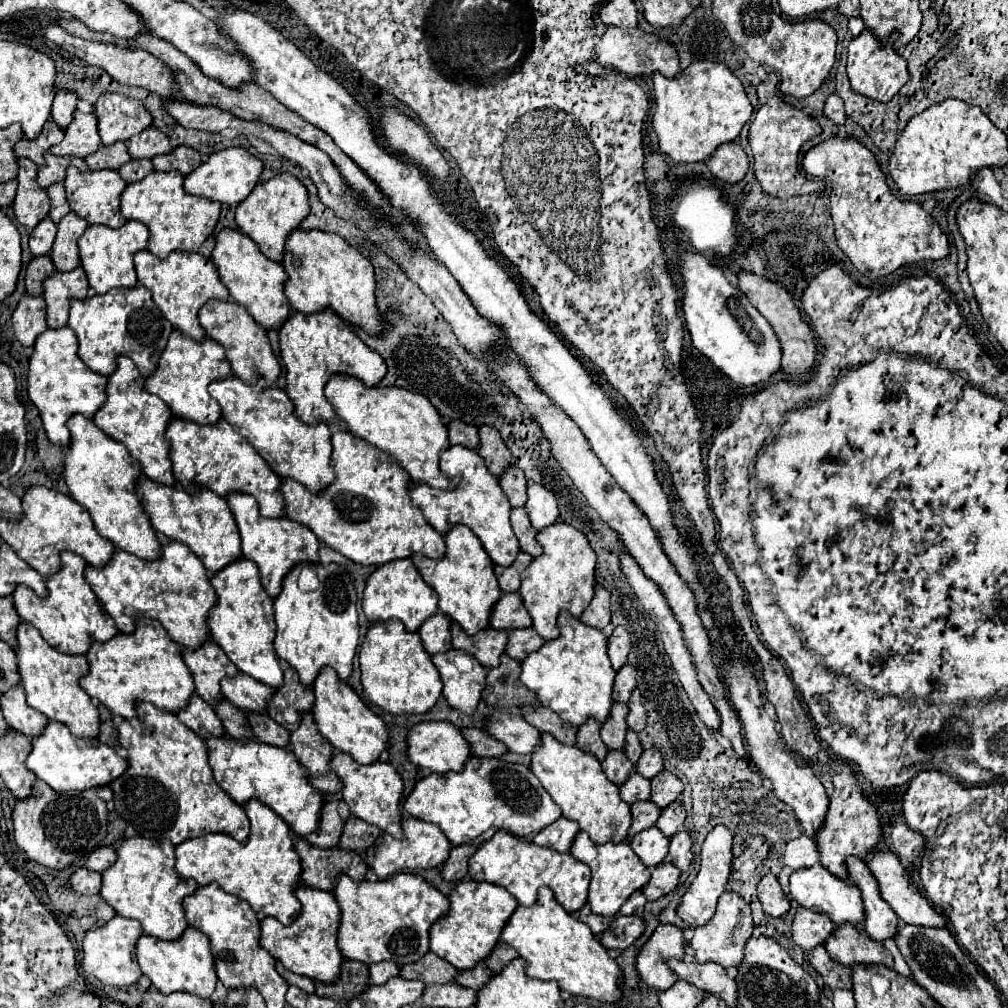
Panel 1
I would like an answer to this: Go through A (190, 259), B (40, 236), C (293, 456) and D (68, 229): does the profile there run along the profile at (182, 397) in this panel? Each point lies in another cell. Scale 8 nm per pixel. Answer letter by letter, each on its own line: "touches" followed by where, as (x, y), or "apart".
A: touches (189, 336)
B: apart
C: touches (212, 396)
D: apart

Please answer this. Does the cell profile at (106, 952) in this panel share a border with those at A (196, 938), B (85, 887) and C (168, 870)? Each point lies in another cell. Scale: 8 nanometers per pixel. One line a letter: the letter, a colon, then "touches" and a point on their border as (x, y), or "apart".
A: touches (136, 955)
B: apart
C: touches (133, 919)

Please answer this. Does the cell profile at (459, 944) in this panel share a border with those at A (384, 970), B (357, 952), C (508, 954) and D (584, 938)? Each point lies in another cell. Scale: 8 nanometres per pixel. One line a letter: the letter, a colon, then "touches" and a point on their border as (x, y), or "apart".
A: apart
B: touches (438, 920)
C: touches (494, 949)
D: touches (506, 922)

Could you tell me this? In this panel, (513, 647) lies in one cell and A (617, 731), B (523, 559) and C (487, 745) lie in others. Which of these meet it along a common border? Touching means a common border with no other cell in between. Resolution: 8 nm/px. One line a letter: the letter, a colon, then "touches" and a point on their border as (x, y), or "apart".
A: apart
B: apart
C: apart

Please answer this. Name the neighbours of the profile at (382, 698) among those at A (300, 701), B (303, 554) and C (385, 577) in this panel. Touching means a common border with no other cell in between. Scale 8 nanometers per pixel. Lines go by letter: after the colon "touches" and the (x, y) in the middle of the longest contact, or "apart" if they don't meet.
A: apart
B: apart
C: touches (398, 620)

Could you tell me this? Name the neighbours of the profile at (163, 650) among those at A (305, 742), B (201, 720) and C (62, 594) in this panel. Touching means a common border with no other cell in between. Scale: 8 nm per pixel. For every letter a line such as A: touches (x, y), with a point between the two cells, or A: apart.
A: apart
B: touches (187, 704)
C: touches (101, 641)

